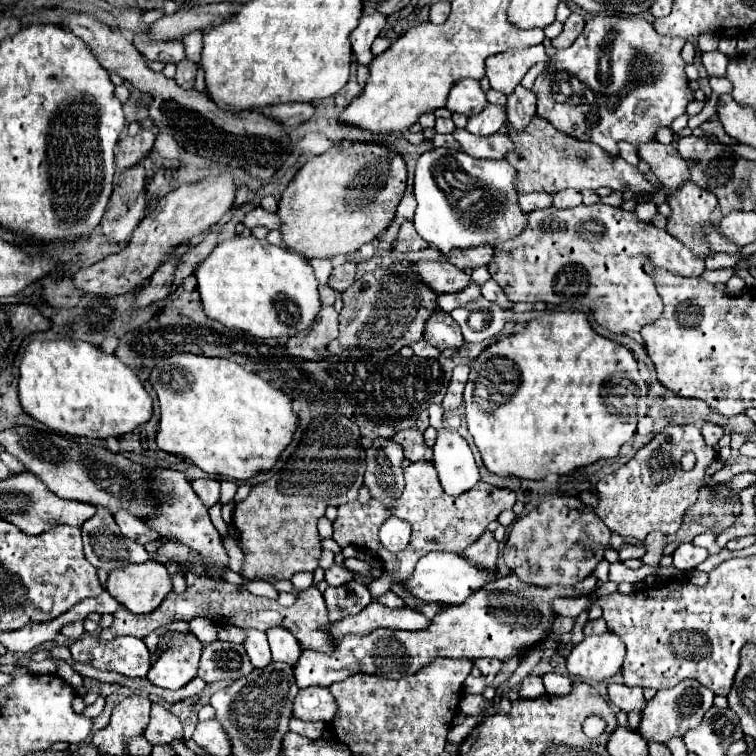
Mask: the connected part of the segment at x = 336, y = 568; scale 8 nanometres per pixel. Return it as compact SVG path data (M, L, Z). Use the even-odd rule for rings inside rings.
M333 565L331 569L325 571L325 581L327 581L331 587L339 587L339 585L351 581L353 577L355 577L355 573L349 571L349 569L345 569L343 565Z

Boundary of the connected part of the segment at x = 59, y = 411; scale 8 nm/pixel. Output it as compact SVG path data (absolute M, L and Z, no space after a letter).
M73 339L29 343L19 365L19 399L25 413L53 431L87 439L123 437L153 415L153 399L127 365L95 345Z

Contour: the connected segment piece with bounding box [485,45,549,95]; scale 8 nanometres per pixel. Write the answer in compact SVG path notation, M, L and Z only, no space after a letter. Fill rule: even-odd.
M535 45L527 49L507 49L487 59L485 75L491 83L491 89L501 91L503 95L511 95L511 91L521 83L521 79L533 65L547 61L549 55L545 53L543 45Z

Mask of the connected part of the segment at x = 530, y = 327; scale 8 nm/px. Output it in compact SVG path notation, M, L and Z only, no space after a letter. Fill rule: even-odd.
M553 311L553 313L549 313L549 315L545 317L545 321L533 319L531 323L527 323L525 331L515 333L515 335L509 335L509 337L497 341L495 345L487 347L487 349L471 363L471 373L469 373L469 381L467 381L465 397L463 397L463 401L465 401L465 421L467 421L467 429L469 429L469 433L473 435L473 441L475 441L475 445L477 445L479 453L481 453L483 465L485 465L493 475L513 477L513 479L533 479L533 481L545 479L545 477L551 475L551 473L553 473L553 475L559 475L559 477L571 475L571 473L575 473L579 467L587 467L587 465L591 465L591 463L595 463L595 461L599 461L599 459L617 457L621 445L625 445L625 443L635 435L637 419L639 419L639 417L637 417L637 415L639 415L639 411L637 411L637 397L633 397L631 393L627 393L627 395L613 395L613 391L611 391L613 387L647 389L645 383L643 383L643 379L641 379L641 375L639 375L637 361L635 361L633 353L631 353L627 347L623 347L623 345L619 345L619 343L615 343L615 341L611 341L611 339L605 339L605 337L597 335L597 333L591 329L585 313L581 313L581 311L565 311L565 313ZM619 399L623 399L623 401L635 399L635 407L633 407L633 405L627 407L627 415L625 415L625 411L613 413L613 411L605 405L605 403L623 403L623 401L619 401Z

